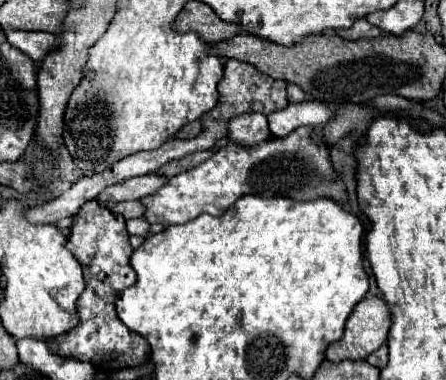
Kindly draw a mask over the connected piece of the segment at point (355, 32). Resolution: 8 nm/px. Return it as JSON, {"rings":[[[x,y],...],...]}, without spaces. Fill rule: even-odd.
{"rings":[[[357,19],[349,29],[337,31],[337,35],[347,37],[347,39],[367,39],[367,37],[379,37],[383,31],[375,25],[371,25],[367,19]]]}

